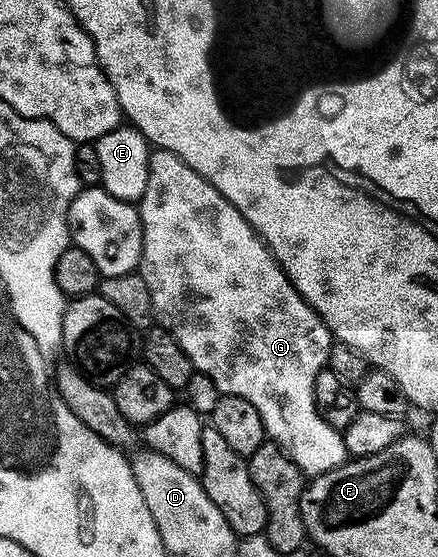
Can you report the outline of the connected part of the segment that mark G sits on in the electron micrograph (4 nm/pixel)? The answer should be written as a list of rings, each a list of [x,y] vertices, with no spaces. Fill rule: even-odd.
[[[163,151],[152,153],[148,186],[144,192],[144,198],[138,203],[138,208],[140,210],[140,222],[144,224],[142,265],[143,268],[148,268],[143,276],[146,279],[146,287],[150,287],[152,308],[159,324],[163,328],[169,329],[172,332],[173,339],[182,347],[182,351],[186,351],[193,370],[197,373],[210,375],[210,379],[214,379],[214,383],[220,389],[221,394],[241,397],[246,399],[246,403],[253,405],[258,411],[258,415],[262,415],[265,434],[291,457],[293,463],[300,468],[301,473],[315,475],[325,473],[341,465],[348,457],[341,430],[330,427],[330,423],[326,423],[326,419],[322,419],[322,415],[318,415],[314,403],[314,379],[318,379],[318,375],[328,364],[330,347],[334,344],[334,338],[329,329],[325,327],[324,320],[304,302],[302,295],[298,295],[298,291],[292,286],[287,275],[284,274],[284,268],[281,267],[276,257],[270,252],[262,252],[265,244],[264,240],[260,238],[260,234],[205,177],[195,173],[181,157],[175,157],[173,153]],[[156,201],[160,201],[160,221],[156,218]]]

